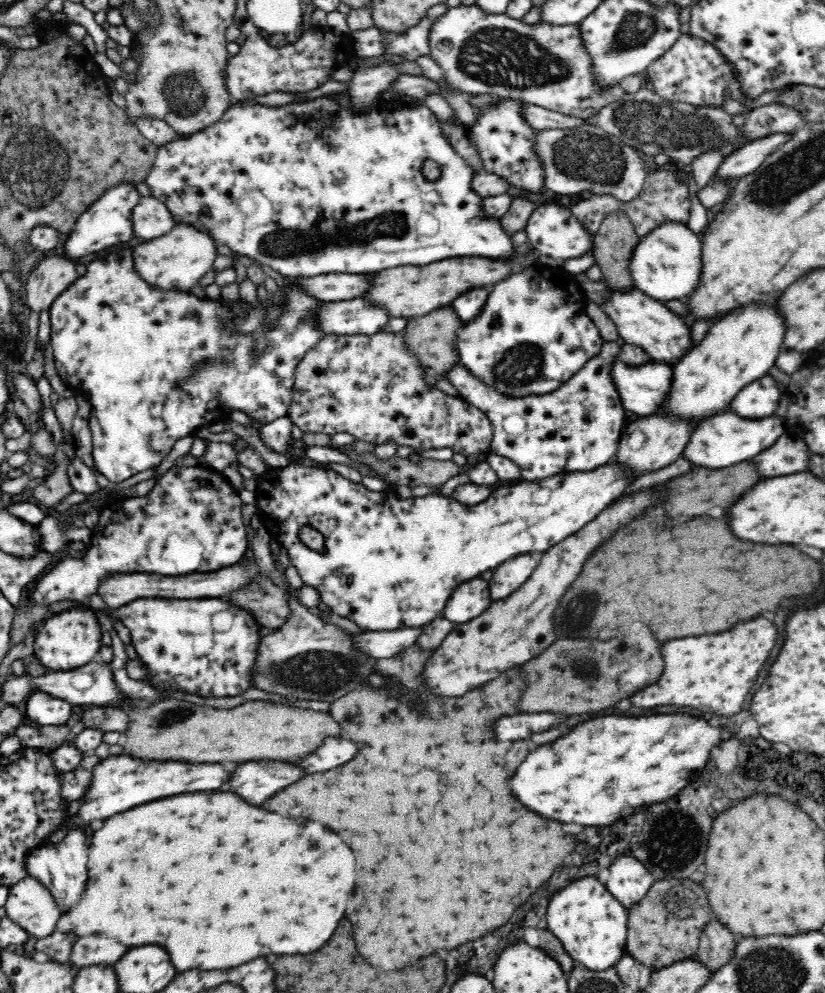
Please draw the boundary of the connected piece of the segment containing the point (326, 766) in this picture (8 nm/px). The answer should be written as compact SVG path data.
M328 738L318 750L316 754L312 754L310 758L298 762L308 774L316 774L316 772L326 772L332 768L340 768L346 762L350 762L352 758L356 758L358 754L358 746L350 740L338 740L338 738Z

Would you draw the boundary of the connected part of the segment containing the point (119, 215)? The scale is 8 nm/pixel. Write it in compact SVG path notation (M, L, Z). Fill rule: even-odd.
M124 181L104 191L96 203L84 212L77 224L68 236L66 242L66 257L83 257L95 253L96 250L104 250L108 246L128 242L133 235L133 210L140 203L140 195L136 184L132 181Z

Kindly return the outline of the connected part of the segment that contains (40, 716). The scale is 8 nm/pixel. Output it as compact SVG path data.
M33 692L26 700L26 714L32 721L48 725L68 724L77 707L44 692Z

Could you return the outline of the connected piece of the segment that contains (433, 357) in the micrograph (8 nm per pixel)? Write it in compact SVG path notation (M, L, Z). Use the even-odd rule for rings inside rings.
M442 308L442 310L430 312L428 316L412 318L406 328L408 347L418 355L422 367L430 368L434 373L442 375L460 362L458 332L462 330L462 326L464 322L452 308Z

